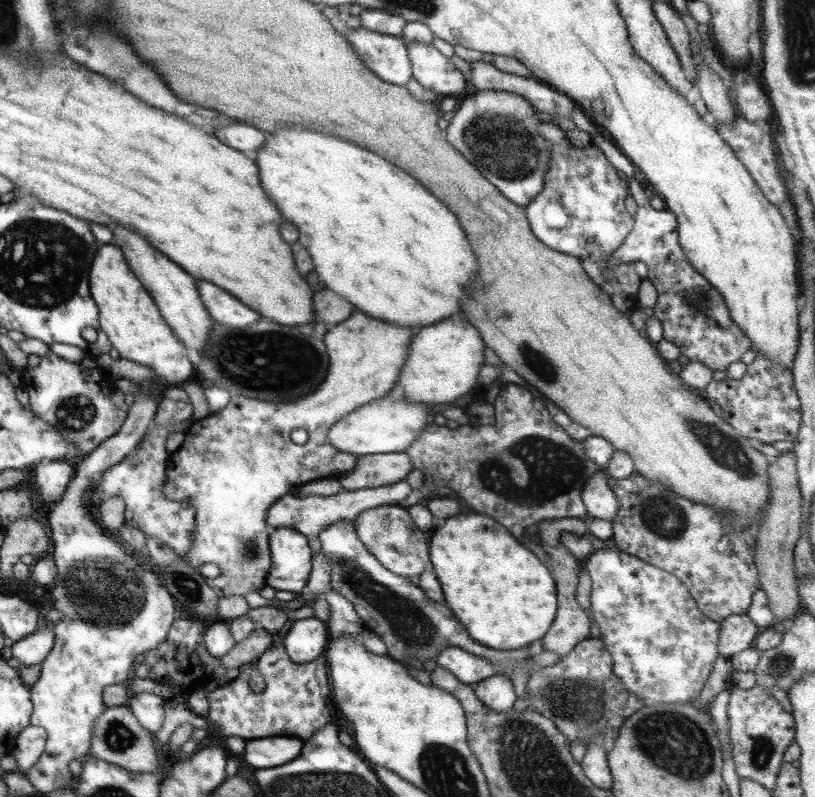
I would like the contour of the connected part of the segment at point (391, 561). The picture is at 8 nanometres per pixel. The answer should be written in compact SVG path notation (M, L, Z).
M397 505L368 508L353 518L352 525L359 543L389 572L415 582L429 568L429 545L405 508Z

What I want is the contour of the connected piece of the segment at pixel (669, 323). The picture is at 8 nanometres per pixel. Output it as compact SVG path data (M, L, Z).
M601 134L590 138L590 144L603 153L615 170L621 170L627 177L632 177L628 184L628 195L631 194L637 203L636 215L633 216L635 228L608 256L606 268L624 262L643 262L647 267L646 278L656 290L652 316L661 323L662 339L673 343L689 361L700 362L711 372L725 371L726 366L739 361L741 354L751 349L751 342L731 320L723 297L687 262L678 243L675 215L666 210L651 208L650 200L645 196L645 185L639 185L633 178L630 159Z

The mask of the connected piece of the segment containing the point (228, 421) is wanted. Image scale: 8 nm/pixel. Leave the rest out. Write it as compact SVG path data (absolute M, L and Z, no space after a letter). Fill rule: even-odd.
M354 309L349 317L320 337L328 356L328 369L313 392L287 402L267 402L233 394L222 410L194 422L189 421L180 447L168 455L163 496L167 500L190 504L196 510L191 549L178 557L193 571L198 571L199 566L207 563L217 566L219 575L205 579L205 583L218 597L243 597L247 592L258 592L265 585L267 570L271 568L266 510L278 498L287 495L293 486L300 487L319 479L335 479L354 468L359 456L333 448L326 439L326 432L355 408L367 404L369 400L381 399L393 388L402 366L406 364L409 343L418 329L394 325ZM297 428L303 428L307 433L307 440L302 446L289 439L291 430Z

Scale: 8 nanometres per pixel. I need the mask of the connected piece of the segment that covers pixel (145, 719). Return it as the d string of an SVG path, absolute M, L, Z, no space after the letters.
M130 693L125 704L130 708L137 722L145 730L154 733L161 728L166 701L153 693Z

